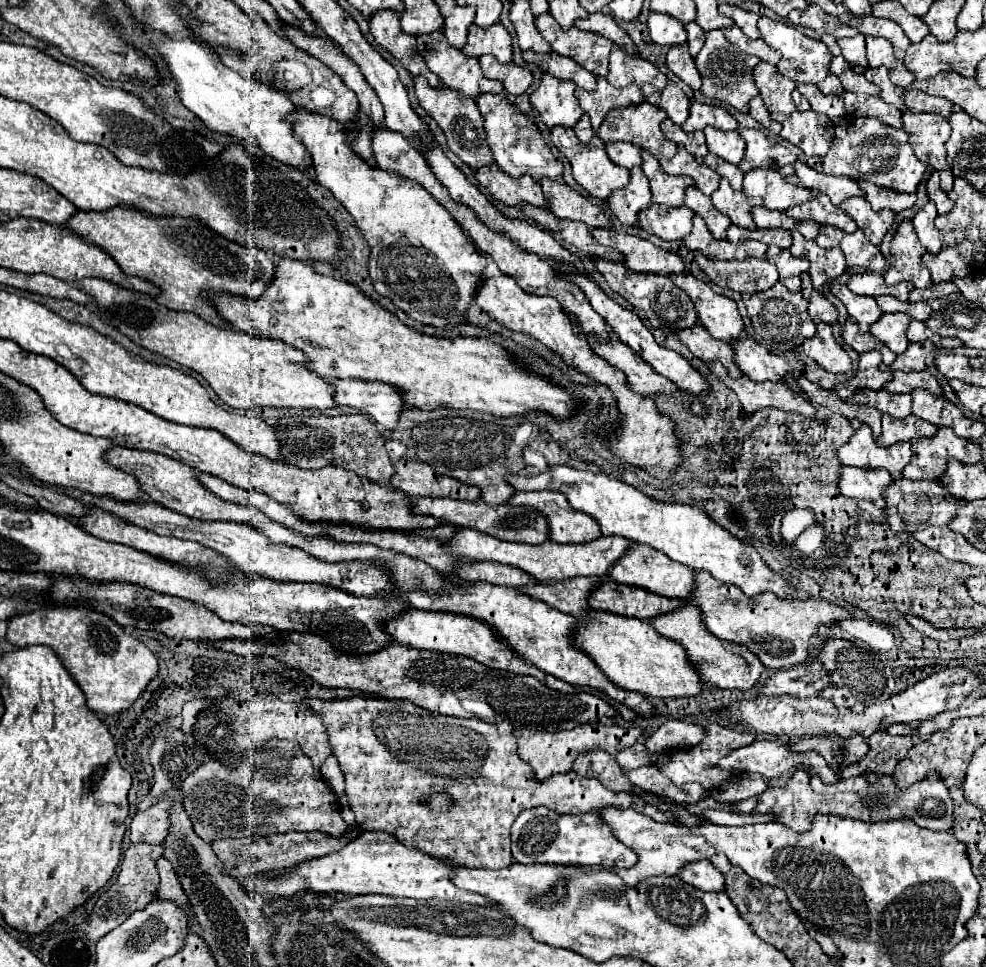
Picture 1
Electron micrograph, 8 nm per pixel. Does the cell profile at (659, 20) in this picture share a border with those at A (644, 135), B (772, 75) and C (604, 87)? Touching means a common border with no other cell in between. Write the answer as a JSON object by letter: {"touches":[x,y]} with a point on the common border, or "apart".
{"A":"apart","B":"apart","C":"apart"}

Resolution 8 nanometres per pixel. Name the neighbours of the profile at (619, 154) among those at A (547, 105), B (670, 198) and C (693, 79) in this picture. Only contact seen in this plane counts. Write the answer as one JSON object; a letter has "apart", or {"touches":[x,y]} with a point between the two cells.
{"A":"apart","B":{"touches":[641,158]},"C":"apart"}

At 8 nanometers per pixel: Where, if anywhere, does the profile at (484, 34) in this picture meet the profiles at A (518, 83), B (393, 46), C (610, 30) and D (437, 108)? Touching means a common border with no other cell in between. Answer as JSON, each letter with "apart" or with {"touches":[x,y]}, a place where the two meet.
{"A":{"touches":[495,58]},"B":"apart","C":"apart","D":"apart"}

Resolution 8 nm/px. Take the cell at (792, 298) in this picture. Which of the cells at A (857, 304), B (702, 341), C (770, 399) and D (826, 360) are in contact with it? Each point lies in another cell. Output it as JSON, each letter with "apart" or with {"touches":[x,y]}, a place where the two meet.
{"A":"apart","B":"apart","C":"apart","D":{"touches":[813,335]}}

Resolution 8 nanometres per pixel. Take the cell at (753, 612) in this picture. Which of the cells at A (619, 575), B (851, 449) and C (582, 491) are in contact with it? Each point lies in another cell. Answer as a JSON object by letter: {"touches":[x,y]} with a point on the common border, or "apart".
{"A":{"touches":[693,587]},"B":"apart","C":{"touches":[742,590]}}

